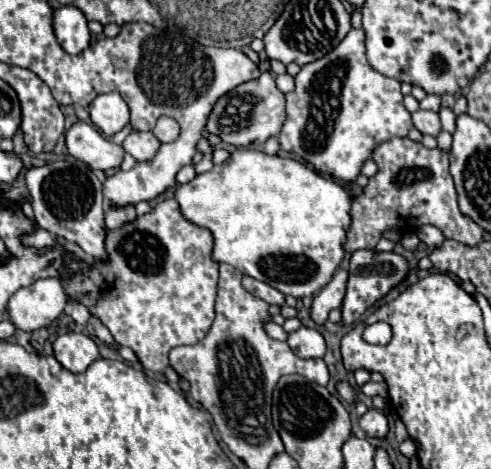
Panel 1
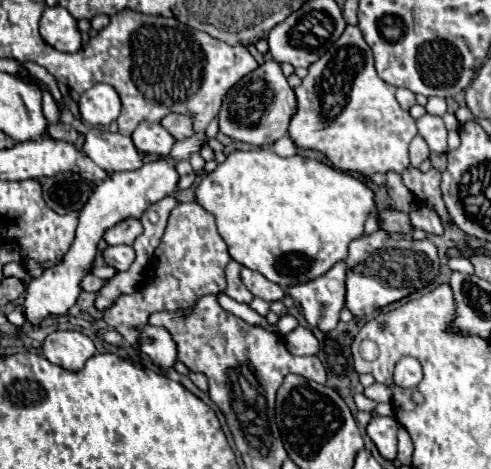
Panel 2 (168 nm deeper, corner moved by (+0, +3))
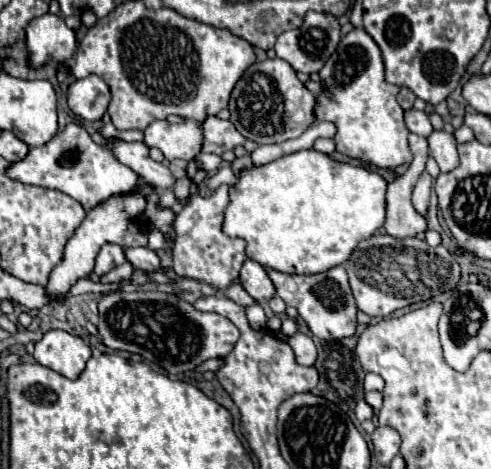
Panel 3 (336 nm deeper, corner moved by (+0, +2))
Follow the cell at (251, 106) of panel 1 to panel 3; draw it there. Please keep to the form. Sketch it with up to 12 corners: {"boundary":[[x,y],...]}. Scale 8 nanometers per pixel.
{"boundary":[[282,58],[252,64],[228,108],[256,144],[298,138],[316,96]]}

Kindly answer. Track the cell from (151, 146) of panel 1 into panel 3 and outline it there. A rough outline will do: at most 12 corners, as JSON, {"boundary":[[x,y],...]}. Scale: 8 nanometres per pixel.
{"boundary":[[156,120],[144,142],[166,160],[194,160],[202,122]]}

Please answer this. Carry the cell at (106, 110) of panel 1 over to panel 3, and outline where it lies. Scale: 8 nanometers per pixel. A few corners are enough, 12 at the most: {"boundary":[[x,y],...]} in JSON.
{"boundary":[[96,74],[68,86],[70,110],[88,122],[108,110],[110,90]]}

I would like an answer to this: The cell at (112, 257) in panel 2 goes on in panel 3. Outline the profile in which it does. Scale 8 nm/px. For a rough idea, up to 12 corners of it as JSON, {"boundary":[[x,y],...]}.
{"boundary":[[126,248],[132,266],[156,272],[162,266],[158,254],[148,248]]}

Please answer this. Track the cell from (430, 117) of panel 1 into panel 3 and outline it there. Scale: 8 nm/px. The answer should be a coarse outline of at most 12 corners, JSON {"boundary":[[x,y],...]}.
{"boundary":[[444,130],[428,138],[430,154],[442,174],[460,164],[454,134]]}

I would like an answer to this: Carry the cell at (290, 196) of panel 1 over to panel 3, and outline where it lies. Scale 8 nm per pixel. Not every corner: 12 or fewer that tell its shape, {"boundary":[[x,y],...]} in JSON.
{"boundary":[[300,150],[230,188],[224,232],[286,274],[344,264],[386,186]]}

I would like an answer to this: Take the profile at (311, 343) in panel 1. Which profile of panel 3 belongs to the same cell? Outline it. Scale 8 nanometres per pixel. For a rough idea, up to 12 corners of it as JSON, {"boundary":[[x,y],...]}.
{"boundary":[[298,332],[288,344],[300,366],[314,366],[316,344]]}

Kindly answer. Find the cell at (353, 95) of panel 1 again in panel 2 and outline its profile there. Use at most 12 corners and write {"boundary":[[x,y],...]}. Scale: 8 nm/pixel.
{"boundary":[[362,31],[308,67],[288,135],[344,173],[402,173],[416,121]]}

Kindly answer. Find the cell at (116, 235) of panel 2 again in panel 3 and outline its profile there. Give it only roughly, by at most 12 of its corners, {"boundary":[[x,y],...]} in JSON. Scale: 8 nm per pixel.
{"boundary":[[104,244],[96,256],[98,276],[126,262],[120,246]]}

